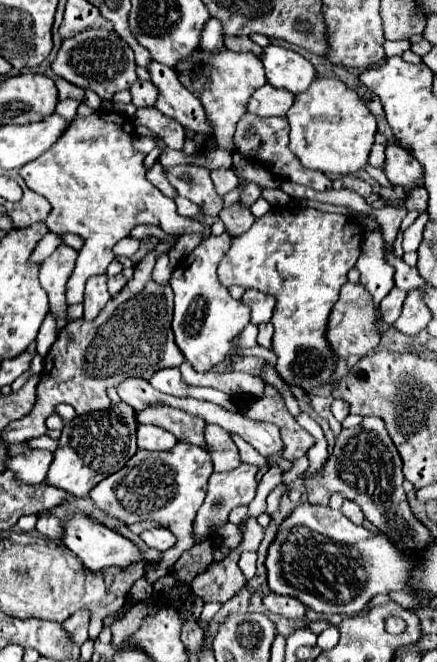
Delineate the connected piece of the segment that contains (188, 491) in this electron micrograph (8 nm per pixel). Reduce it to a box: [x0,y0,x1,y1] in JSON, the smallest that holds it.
[89,442,213,584]

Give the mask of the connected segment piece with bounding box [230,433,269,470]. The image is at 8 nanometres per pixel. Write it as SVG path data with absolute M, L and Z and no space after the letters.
M230 433L233 442L239 450L241 461L256 466L259 470L266 467L267 460L240 436Z

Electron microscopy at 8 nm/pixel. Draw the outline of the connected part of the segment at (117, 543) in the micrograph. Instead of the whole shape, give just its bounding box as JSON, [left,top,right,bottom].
[63,514,145,570]

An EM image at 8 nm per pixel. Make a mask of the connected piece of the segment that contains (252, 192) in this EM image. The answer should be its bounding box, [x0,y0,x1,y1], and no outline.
[239,184,261,208]

